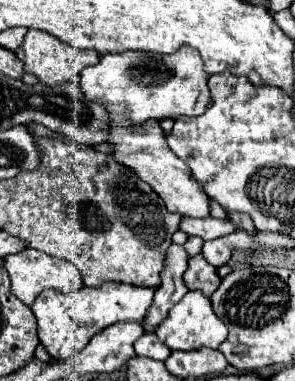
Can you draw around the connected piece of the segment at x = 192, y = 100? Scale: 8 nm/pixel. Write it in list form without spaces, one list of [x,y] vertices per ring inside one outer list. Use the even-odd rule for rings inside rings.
[[[183,46],[173,54],[119,52],[105,54],[97,64],[85,66],[81,72],[81,90],[87,100],[99,102],[107,112],[119,112],[131,122],[141,124],[149,118],[163,120],[203,114],[211,100],[207,78],[203,60],[191,46]]]

